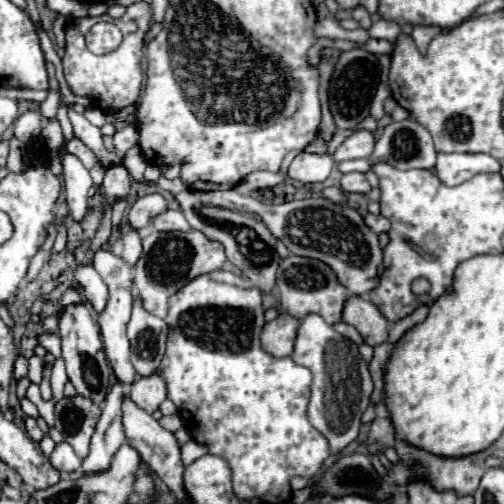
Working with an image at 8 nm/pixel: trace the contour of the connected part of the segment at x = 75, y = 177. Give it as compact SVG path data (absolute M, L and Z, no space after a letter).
M64 155L64 181L66 181L66 203L70 209L72 221L80 223L90 211L90 171L78 161L78 157Z

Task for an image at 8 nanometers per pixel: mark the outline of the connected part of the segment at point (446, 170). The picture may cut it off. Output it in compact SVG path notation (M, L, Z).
M438 153L436 175L448 187L460 185L478 173L498 173L498 171L500 171L500 161L496 161L490 155Z

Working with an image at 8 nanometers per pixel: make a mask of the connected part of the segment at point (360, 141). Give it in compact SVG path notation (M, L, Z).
M354 129L352 135L348 139L344 139L344 143L336 149L336 153L332 157L338 163L346 161L346 159L362 159L362 157L368 157L372 153L374 143L376 143L374 131Z

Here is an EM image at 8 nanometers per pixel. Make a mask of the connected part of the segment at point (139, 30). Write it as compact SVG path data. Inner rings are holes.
M146 1L130 5L126 15L120 19L112 19L108 15L70 19L66 25L66 53L62 57L62 67L64 67L66 83L74 91L74 95L88 97L94 105L98 105L102 111L108 111L108 113L134 105L140 97L142 81L144 81L140 59L142 59L144 35L150 29L150 21L152 21L152 9ZM98 21L112 21L124 33L124 41L120 43L120 47L108 55L92 55L84 43L84 35Z

